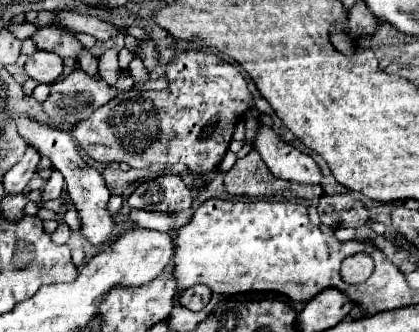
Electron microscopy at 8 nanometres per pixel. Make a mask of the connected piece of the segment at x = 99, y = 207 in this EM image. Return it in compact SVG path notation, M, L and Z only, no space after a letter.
M18 119L16 125L18 125L18 133L28 141L28 145L32 145L40 153L40 157L48 157L52 161L52 167L64 175L68 195L74 201L78 215L80 215L80 221L82 221L82 235L92 245L102 245L102 243L110 241L110 237L114 237L112 215L106 211L106 203L108 203L110 193L104 185L102 175L82 161L74 139L64 131L58 131L54 127L48 127L48 125L30 121L30 119Z

